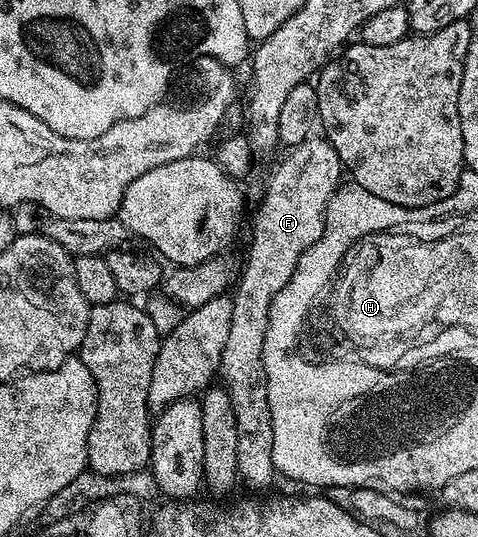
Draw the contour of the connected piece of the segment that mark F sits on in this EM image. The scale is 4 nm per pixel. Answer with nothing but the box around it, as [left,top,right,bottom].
[218,135,345,485]

